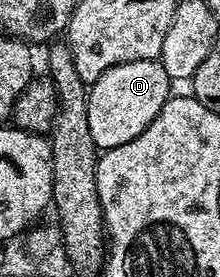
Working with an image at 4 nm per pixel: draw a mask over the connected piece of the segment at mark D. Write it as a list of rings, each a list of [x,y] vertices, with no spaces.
[[[160,60],[123,62],[122,65],[112,66],[106,73],[102,73],[91,84],[87,101],[90,135],[96,147],[105,151],[138,137],[172,97],[171,87],[174,87],[173,80]]]

